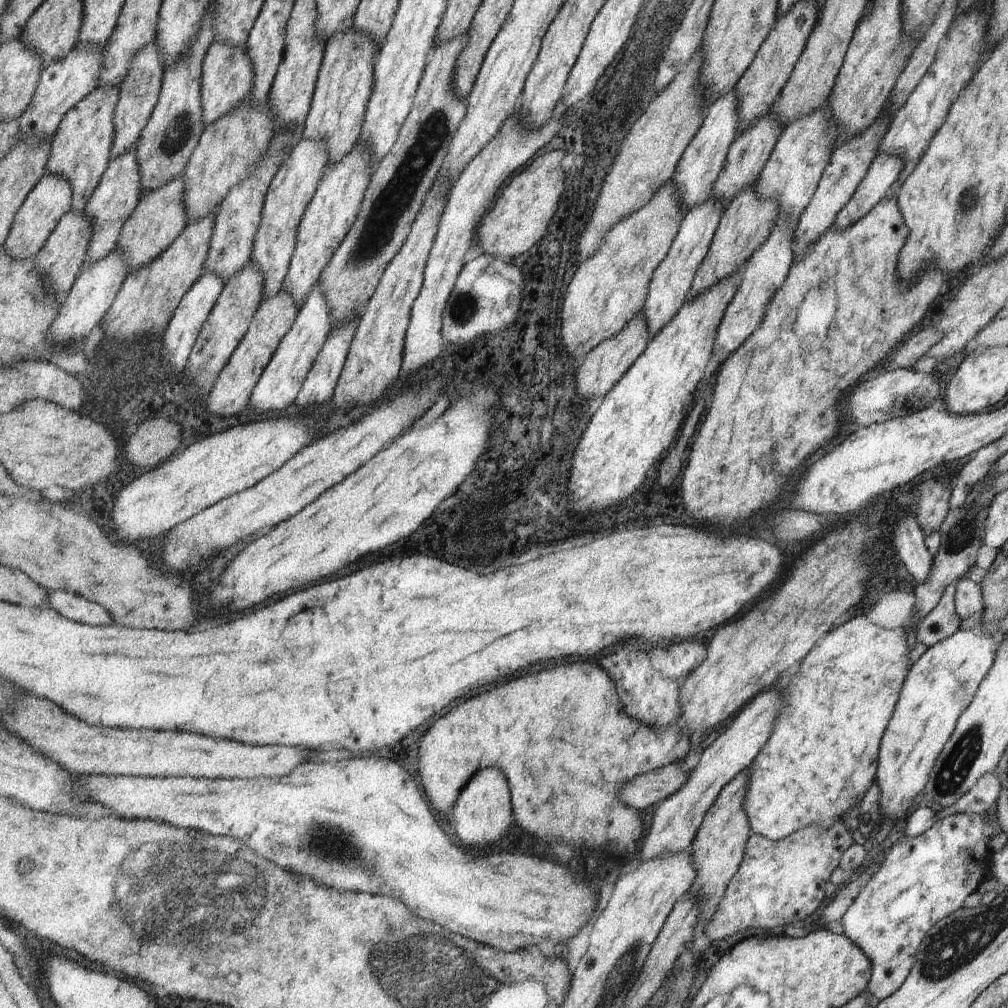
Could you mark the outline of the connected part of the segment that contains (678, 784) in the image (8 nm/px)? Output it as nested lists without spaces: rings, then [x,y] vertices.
[[[681,761],[673,762],[667,767],[640,775],[626,783],[622,789],[622,801],[637,811],[647,810],[651,806],[659,806],[690,780],[691,772],[681,768]]]

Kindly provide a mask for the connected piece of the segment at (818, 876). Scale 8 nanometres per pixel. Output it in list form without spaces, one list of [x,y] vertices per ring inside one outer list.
[[[841,820],[836,821],[826,830],[810,825],[779,841],[771,841],[760,835],[751,835],[737,873],[728,883],[723,898],[704,926],[704,936],[711,941],[721,940],[745,928],[777,928],[777,926],[787,926],[787,924],[794,925],[801,920],[807,924],[807,920],[817,914],[817,908],[821,908],[826,902],[824,887],[832,871],[838,866],[842,852],[852,845],[851,833],[845,830]]]

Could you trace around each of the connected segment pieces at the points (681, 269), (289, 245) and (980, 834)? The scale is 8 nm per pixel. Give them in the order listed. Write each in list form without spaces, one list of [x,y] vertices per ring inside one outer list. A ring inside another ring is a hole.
[[[711,194],[707,201],[685,214],[666,259],[655,269],[650,282],[648,300],[642,310],[651,337],[655,338],[656,334],[659,334],[680,313],[681,307],[688,300],[697,269],[700,262],[707,256],[709,245],[715,236],[725,202],[727,201],[721,201]]]
[[[301,139],[292,150],[285,165],[281,165],[269,187],[262,223],[256,234],[252,262],[264,272],[263,301],[273,298],[282,291],[292,261],[298,230],[309,203],[314,199],[328,164],[328,148],[323,141]]]
[[[945,812],[926,832],[915,837],[903,835],[889,848],[879,870],[840,918],[842,934],[868,958],[870,975],[865,990],[869,994],[879,1000],[893,994],[911,970],[920,940],[931,925],[961,908],[968,897],[976,896],[978,885],[986,879],[990,867],[991,850],[986,845],[1001,833],[995,815]]]

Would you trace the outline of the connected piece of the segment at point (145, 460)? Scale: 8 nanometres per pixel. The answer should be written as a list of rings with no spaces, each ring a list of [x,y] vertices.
[[[161,417],[149,418],[128,438],[123,448],[123,460],[129,467],[154,468],[177,450],[183,434],[180,423]]]

